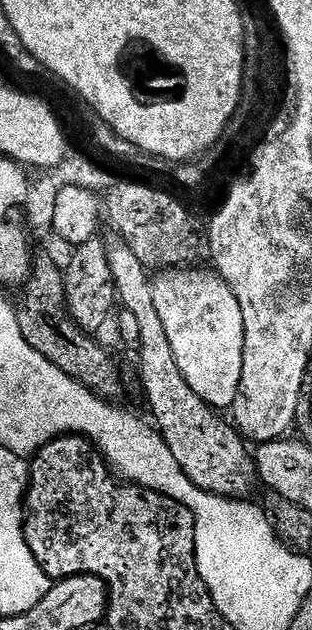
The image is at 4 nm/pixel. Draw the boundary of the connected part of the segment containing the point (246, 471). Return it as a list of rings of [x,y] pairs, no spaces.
[[[124,243],[111,244],[110,266],[112,267],[112,279],[114,280],[114,291],[122,309],[132,311],[140,323],[140,349],[136,352],[138,359],[138,373],[142,376],[142,389],[146,392],[146,401],[154,412],[153,424],[160,430],[162,438],[168,443],[168,451],[176,455],[176,463],[200,487],[209,493],[215,493],[221,497],[233,497],[235,499],[246,499],[251,495],[254,485],[256,486],[256,466],[251,450],[241,433],[233,424],[221,421],[219,414],[210,406],[203,403],[200,395],[188,387],[180,367],[176,363],[176,355],[172,355],[172,343],[168,343],[168,335],[164,332],[164,323],[160,323],[160,314],[156,311],[156,299],[154,298],[154,283],[146,266],[136,259],[136,251],[129,249]]]

